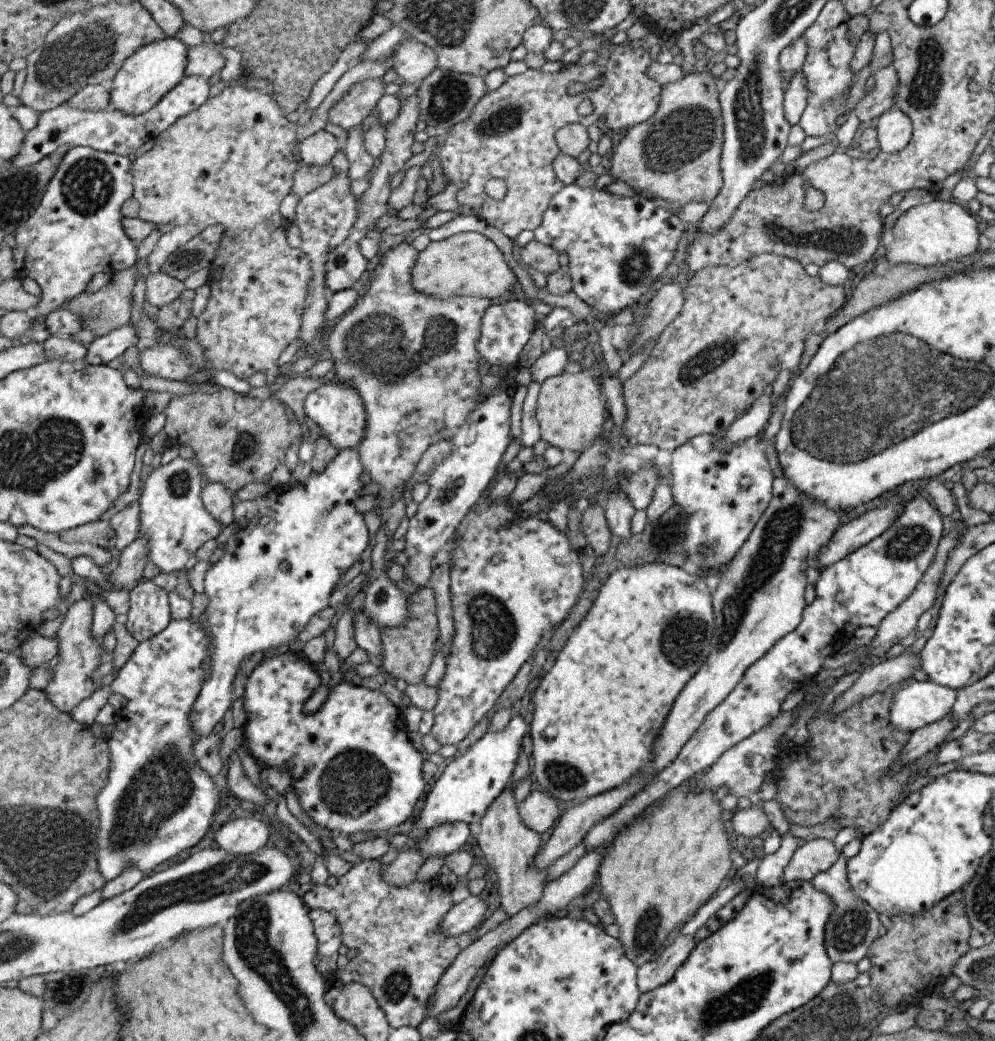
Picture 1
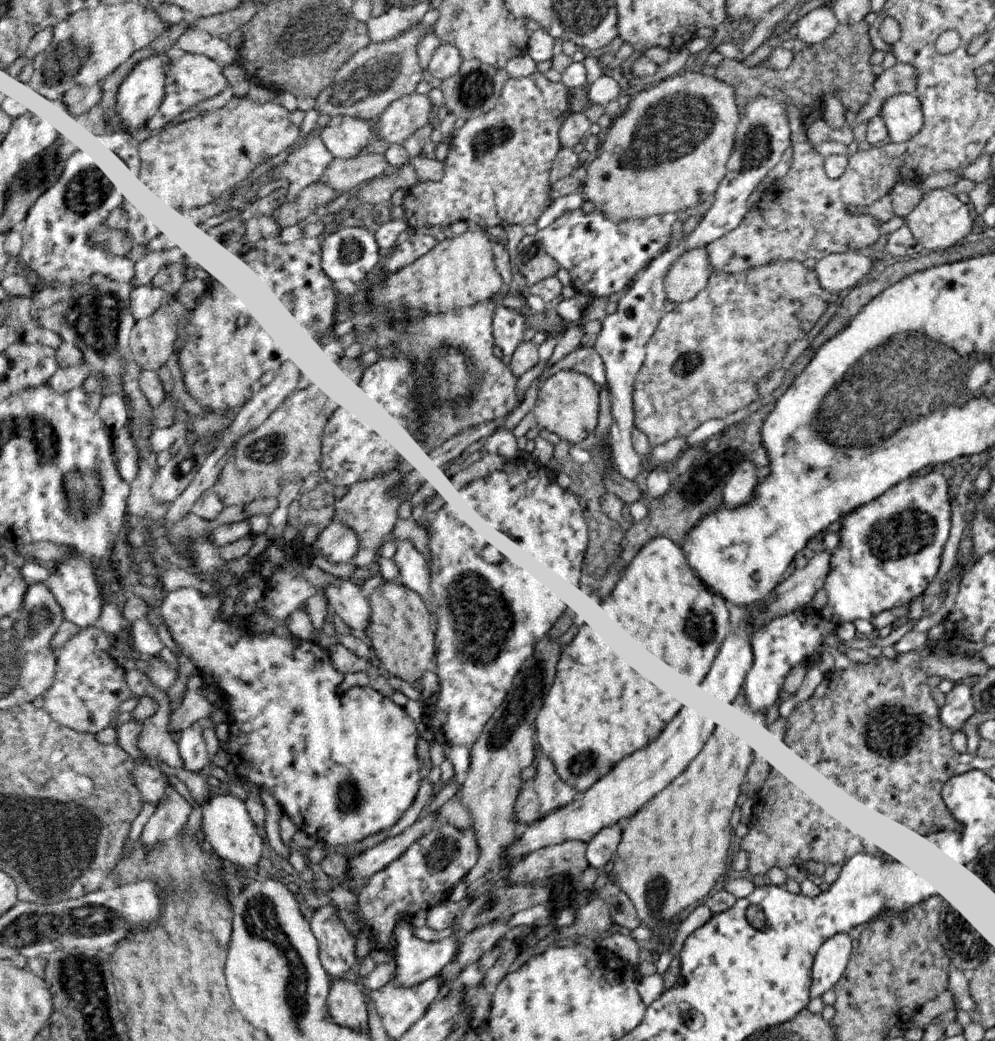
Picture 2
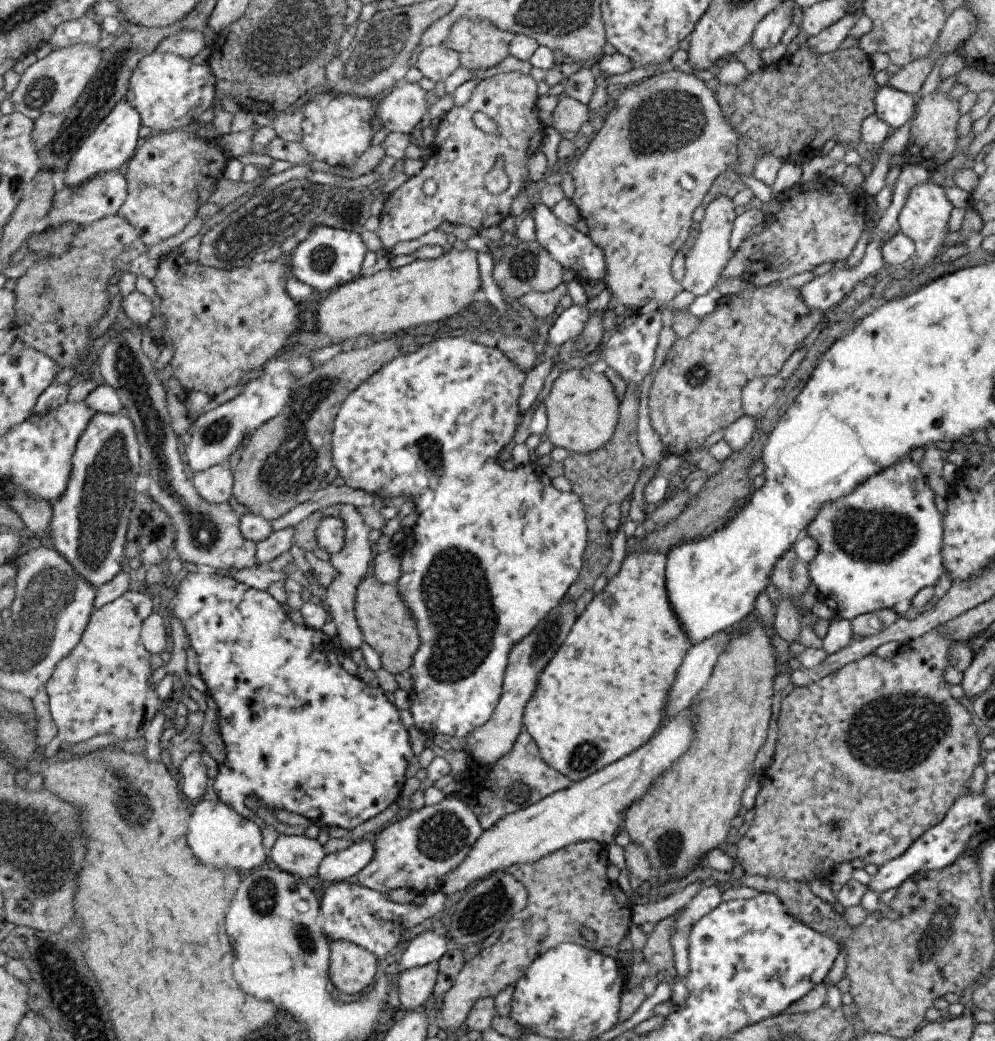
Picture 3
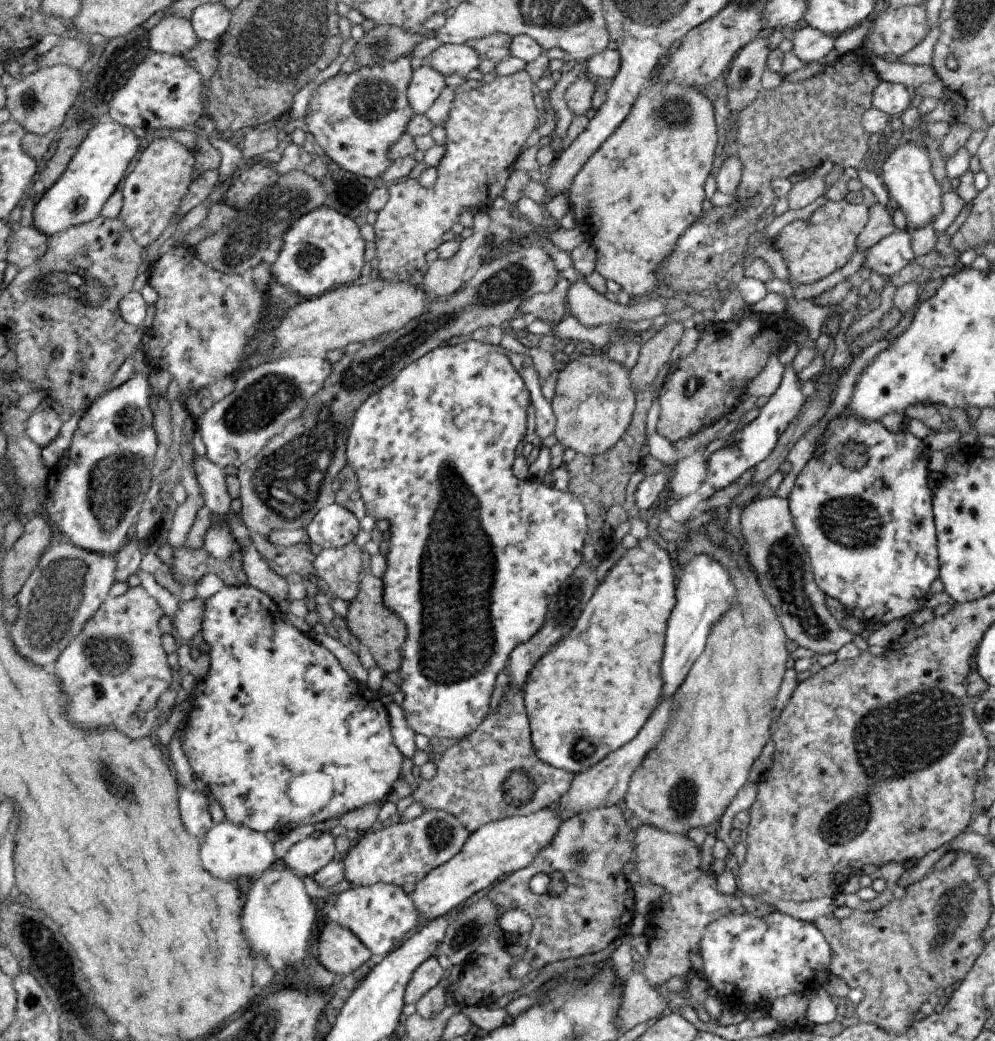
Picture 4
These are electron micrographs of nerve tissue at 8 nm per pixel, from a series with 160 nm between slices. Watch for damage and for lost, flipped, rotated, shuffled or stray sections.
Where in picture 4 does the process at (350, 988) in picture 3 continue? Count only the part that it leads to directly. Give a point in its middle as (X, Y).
(341, 952)

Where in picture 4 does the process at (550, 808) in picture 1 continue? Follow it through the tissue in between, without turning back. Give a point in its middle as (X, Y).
(492, 774)

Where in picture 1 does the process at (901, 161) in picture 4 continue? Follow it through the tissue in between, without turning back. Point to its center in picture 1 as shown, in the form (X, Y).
(936, 232)

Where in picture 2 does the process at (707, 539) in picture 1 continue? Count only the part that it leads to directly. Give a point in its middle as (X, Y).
(739, 486)

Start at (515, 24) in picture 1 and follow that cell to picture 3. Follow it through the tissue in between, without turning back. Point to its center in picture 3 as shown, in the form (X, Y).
(480, 45)

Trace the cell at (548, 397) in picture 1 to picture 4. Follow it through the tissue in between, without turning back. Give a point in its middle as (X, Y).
(592, 404)

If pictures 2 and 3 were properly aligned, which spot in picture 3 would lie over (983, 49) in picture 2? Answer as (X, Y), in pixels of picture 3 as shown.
(975, 57)

